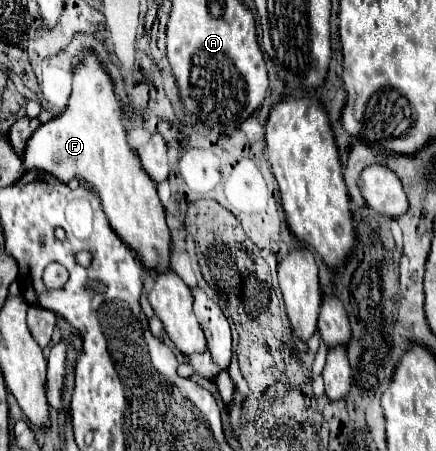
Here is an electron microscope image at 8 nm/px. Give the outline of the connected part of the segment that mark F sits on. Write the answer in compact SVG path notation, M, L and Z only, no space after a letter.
M76 64L74 68L74 82L72 82L72 96L64 110L64 114L56 116L54 120L42 124L30 138L24 154L24 166L28 170L44 170L54 174L60 182L70 182L70 178L84 178L94 186L98 192L104 212L110 218L112 228L116 234L134 250L138 252L138 260L144 268L154 272L170 270L170 230L166 226L166 214L160 204L156 184L148 180L148 174L140 168L140 160L126 144L126 130L122 126L122 110L120 102L114 94L112 80L104 80L100 72L96 72L100 64Z

